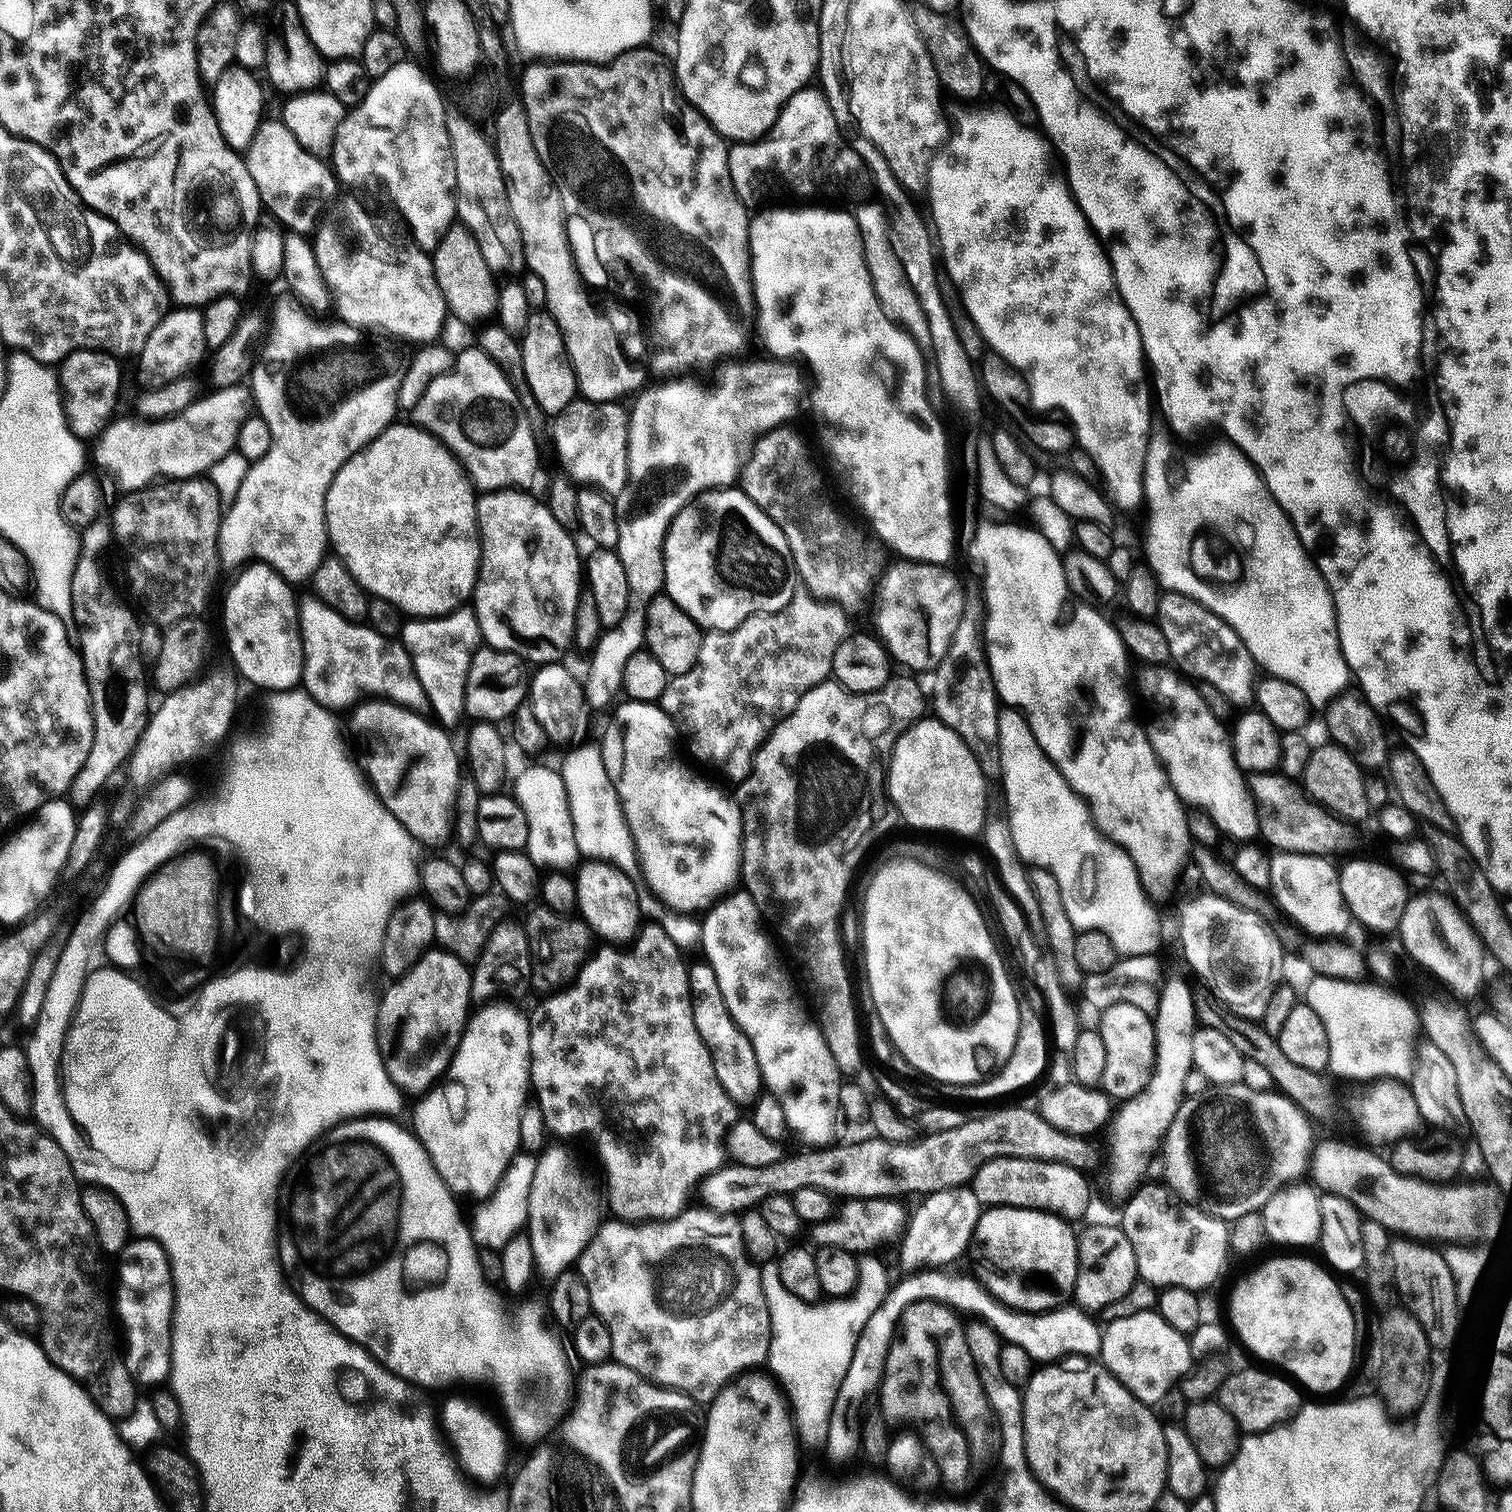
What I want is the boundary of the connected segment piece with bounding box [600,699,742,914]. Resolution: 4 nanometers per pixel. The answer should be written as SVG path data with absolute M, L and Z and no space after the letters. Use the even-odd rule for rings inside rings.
M625 699L623 703L617 703L615 705L615 708L617 707L616 713L613 714L612 721L609 722L608 729L604 732L604 740L602 739L602 743L600 744L600 753L604 759L606 770L612 779L612 785L616 788L626 822L630 826L630 834L634 838L634 844L636 846L636 856L640 859L643 881L668 907L675 908L677 912L686 912L689 914L699 913L701 910L707 909L713 901L721 897L728 889L731 889L733 887L731 884L735 880L737 883L740 870L740 841L742 839L740 806L729 793L727 796L722 789L715 788L710 781L703 780L698 773L684 768L683 762L676 757L676 740L678 744L677 725L661 710L659 703L653 702L647 704L646 702L638 702L637 700L630 699Z

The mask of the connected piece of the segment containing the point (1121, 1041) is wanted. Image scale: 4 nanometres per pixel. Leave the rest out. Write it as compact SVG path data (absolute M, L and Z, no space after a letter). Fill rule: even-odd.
M1115 1004L1099 1013L1098 1031L1102 1034L1102 1043L1106 1046L1106 1070L1102 1070L1099 1087L1107 1092L1113 1101L1123 1102L1134 1098L1150 1082L1152 1070L1156 1067L1156 1025L1149 1013L1138 1006Z

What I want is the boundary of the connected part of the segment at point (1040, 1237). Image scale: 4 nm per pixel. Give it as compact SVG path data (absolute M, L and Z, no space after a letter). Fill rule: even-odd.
M985 1207L981 1211L976 1229L972 1235L972 1243L970 1245L970 1257L972 1256L972 1264L974 1275L987 1292L992 1297L999 1300L1001 1304L1007 1304L1010 1308L1015 1308L1018 1312L1050 1312L1054 1308L1059 1308L1065 1303L1064 1299L1069 1299L1072 1296L1072 1291L1076 1285L1076 1271L1078 1270L1078 1262L1076 1261L1076 1242L1078 1239L1077 1233L1072 1233L1073 1225L1067 1220L1063 1220L1061 1216L1056 1216L1052 1212L1039 1212L1033 1208L989 1208Z

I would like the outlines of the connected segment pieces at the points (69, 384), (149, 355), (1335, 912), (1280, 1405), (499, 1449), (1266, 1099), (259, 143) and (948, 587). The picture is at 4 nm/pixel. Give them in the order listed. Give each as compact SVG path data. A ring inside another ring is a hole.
M83 348L77 352L71 352L65 360L60 361L58 375L64 398L64 412L68 415L68 424L72 428L72 432L81 442L88 442L88 439L91 441L93 438L99 437L113 419L112 411L115 410L116 399L120 396L120 364L121 361L112 353L98 352L95 348Z
M183 306L173 307L150 330L150 338L146 338L146 346L135 357L136 380L141 384L140 388L151 390L161 388L175 380L181 380L183 376L189 375L193 371L192 367L203 358L208 343L206 334L202 331L204 313L200 308L185 308Z
M1300 852L1273 853L1270 858L1269 884L1277 906L1302 930L1322 938L1341 937L1352 919L1341 894L1339 871L1323 856L1303 855Z
M1260 1368L1233 1371L1231 1376L1224 1379L1224 1384L1218 1391L1218 1403L1232 1416L1237 1429L1244 1434L1269 1432L1271 1428L1289 1419L1302 1404L1301 1389L1291 1379L1275 1371Z
M452 1396L445 1402L441 1412L439 1409L438 1420L459 1471L469 1481L477 1480L480 1484L492 1484L503 1474L504 1467L508 1464L509 1433L506 1428L504 1433L503 1426L482 1405L475 1404L464 1396Z
M1241 1082L1239 1084L1218 1084L1215 1086L1205 1087L1205 1092L1200 1092L1197 1096L1189 1095L1187 1098L1181 1099L1178 1110L1174 1114L1174 1118L1170 1122L1168 1132L1163 1136L1162 1155L1164 1154L1164 1172L1167 1183L1181 1197L1187 1199L1189 1204L1195 1204L1196 1207L1204 1209L1212 1216L1218 1216L1225 1222L1237 1220L1242 1214L1247 1212L1255 1212L1263 1208L1264 1203L1267 1202L1275 1192L1283 1188L1285 1184L1291 1184L1299 1181L1300 1176L1309 1171L1310 1168L1310 1153L1314 1147L1314 1139L1312 1140L1312 1124L1313 1121L1304 1115L1293 1100L1284 1095L1279 1090L1271 1090L1272 1092L1263 1092L1260 1088L1251 1088L1248 1082Z
M265 118L261 120L258 130L248 149L246 163L254 186L258 186L260 203L273 212L273 219L295 235L309 235L316 226L320 211L336 196L338 181L329 165L323 159L310 154L286 130L283 119Z
M903 558L889 563L880 572L876 590L876 609L872 620L876 623L875 635L888 649L891 659L901 669L912 674L931 673L942 662L954 638L954 630L964 617L964 592L947 567L936 564L921 564L918 560ZM908 600L912 603L912 612L924 623L924 636L928 640L908 640Z

